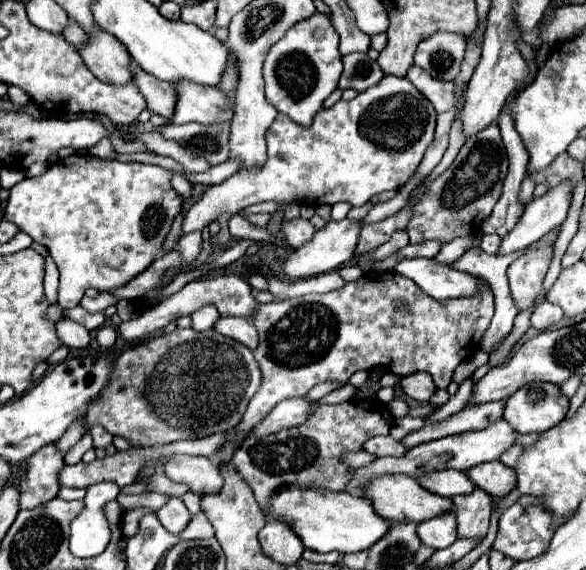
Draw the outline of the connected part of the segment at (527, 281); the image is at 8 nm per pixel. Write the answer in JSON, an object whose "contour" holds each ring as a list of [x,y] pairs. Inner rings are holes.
{"contour":[[[553,245],[541,249],[529,249],[525,255],[521,255],[509,265],[507,277],[519,311],[525,311],[535,303],[541,291],[543,277],[551,265],[553,253],[555,253]]]}

